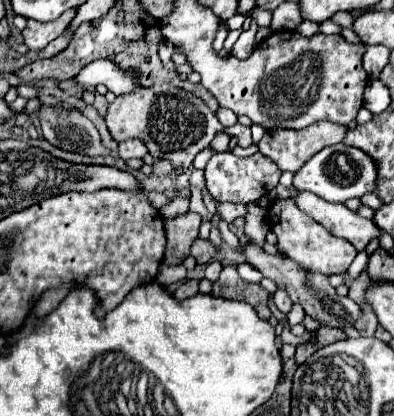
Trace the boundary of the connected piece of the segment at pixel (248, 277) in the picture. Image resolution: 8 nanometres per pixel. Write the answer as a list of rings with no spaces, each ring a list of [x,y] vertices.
[[[241,263],[241,265],[237,265],[237,269],[239,269],[239,275],[241,275],[243,281],[259,283],[259,281],[263,279],[263,275],[261,275],[253,265],[249,265],[249,263]]]

